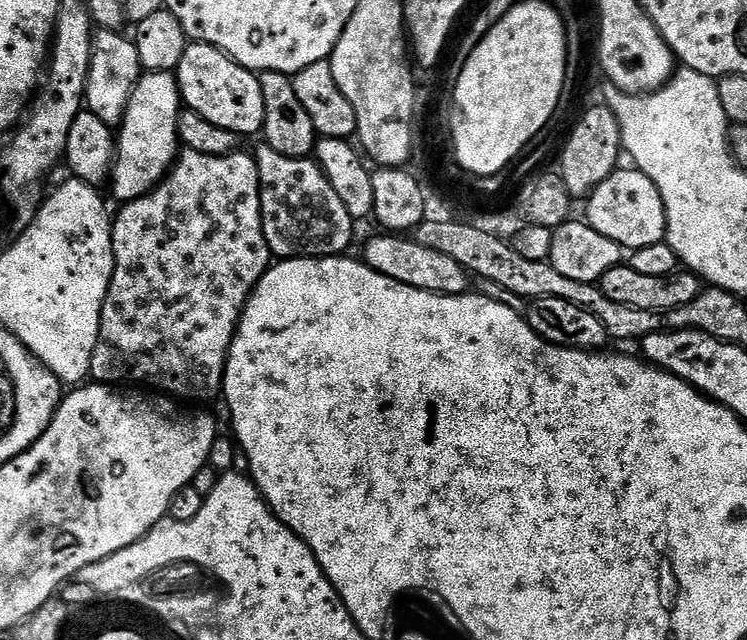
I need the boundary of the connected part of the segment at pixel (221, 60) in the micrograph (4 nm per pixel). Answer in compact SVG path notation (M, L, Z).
M189 43L174 75L180 85L181 101L191 111L202 114L206 122L222 126L222 130L234 130L241 138L248 138L255 132L257 135L263 129L264 103L259 75L241 66L222 49L209 44Z

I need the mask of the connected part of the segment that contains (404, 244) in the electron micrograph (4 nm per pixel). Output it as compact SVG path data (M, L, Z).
M379 234L364 248L362 259L378 274L386 274L386 278L394 278L406 286L414 286L423 292L433 292L439 296L462 296L469 291L470 273L454 258L446 258L446 254L438 254L438 250L426 250L415 238L405 238L400 234Z

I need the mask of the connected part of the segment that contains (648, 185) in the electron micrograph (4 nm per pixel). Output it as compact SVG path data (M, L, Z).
M627 167L612 172L610 178L606 178L606 182L599 184L587 197L586 223L598 230L598 234L606 234L606 238L618 242L625 250L663 244L668 234L668 223L662 194L646 174L636 171L635 167Z

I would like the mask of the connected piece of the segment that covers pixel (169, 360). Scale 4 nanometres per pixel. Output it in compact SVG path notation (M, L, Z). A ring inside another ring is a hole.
M184 148L177 155L171 172L142 198L127 201L120 213L115 213L112 221L112 249L114 250L114 274L102 306L102 318L98 330L98 342L94 346L91 379L98 384L109 386L143 386L160 394L167 394L177 401L212 400L221 395L224 386L224 371L228 365L228 351L232 339L236 337L236 328L240 325L240 316L248 299L255 292L258 282L268 272L274 257L268 249L266 234L262 230L260 213L260 179L255 155L247 151L231 152L225 156L198 154L198 150Z

